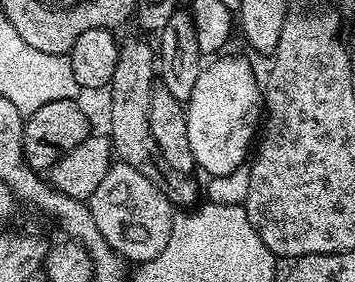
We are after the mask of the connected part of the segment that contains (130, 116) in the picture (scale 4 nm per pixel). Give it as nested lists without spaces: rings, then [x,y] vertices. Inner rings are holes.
[[[130,38],[118,46],[118,62],[108,83],[110,90],[110,130],[112,150],[123,163],[143,164],[155,157],[156,147],[152,128],[148,128],[148,100],[156,85],[156,50],[142,38]]]

